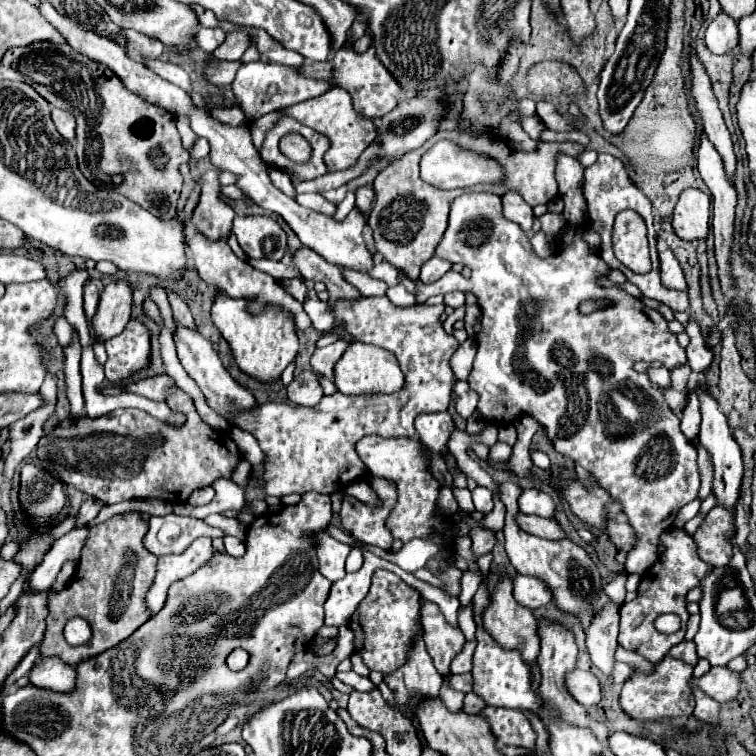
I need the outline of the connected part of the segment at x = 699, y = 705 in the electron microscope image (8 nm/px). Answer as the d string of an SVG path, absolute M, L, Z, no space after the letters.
M694 691L694 699L696 699L696 709L694 709L696 719L706 721L706 723L718 721L718 709L720 709L720 703L718 701L710 699L702 691Z

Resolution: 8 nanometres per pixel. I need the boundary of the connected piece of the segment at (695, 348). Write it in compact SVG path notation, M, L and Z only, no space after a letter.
M690 321L690 323L686 325L686 333L688 333L688 337L690 337L690 345L686 347L688 365L690 365L694 371L704 373L704 371L710 367L714 355L712 355L712 351L708 349L708 345L706 345L702 333L700 333L698 323L692 323L692 321Z

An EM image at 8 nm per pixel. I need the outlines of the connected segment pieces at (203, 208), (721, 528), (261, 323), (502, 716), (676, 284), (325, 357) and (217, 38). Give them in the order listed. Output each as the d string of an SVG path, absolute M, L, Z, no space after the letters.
M208 171L200 177L200 201L192 213L192 225L198 233L210 237L210 241L228 239L232 233L234 211L220 199L218 171Z
M714 507L702 521L700 529L692 535L700 559L714 567L724 565L732 557L732 547L728 537L734 535L734 513Z
M218 295L212 305L212 321L228 341L236 365L250 377L260 383L274 383L280 379L282 371L294 361L298 353L298 337L294 331L294 323L286 311L270 307L260 315L250 315L246 311L246 301L230 299L226 295Z
M488 705L478 713L478 717L488 721L492 735L496 737L498 743L516 747L534 747L536 733L520 711Z
M664 249L660 253L660 271L662 271L662 285L674 287L678 291L686 289L686 279L684 279L682 269L670 249Z
M336 341L336 343L332 343L332 345L324 347L324 349L316 349L314 355L312 355L312 359L310 359L312 369L318 375L322 375L322 377L332 379L334 363L340 359L340 355L346 351L346 347L348 347L346 341Z
M216 27L216 29L202 29L202 35L198 37L198 39L194 39L196 41L196 45L202 49L202 51L206 51L206 53L212 53L218 45L222 45L222 41L226 39L226 31L222 31L220 27Z

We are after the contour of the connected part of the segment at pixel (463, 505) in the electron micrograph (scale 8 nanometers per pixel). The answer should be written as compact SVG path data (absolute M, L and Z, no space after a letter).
M452 487L452 491L454 491L454 497L456 497L460 509L464 509L466 513L474 513L476 511L474 505L472 505L472 497L470 497L470 491L468 489L454 489Z

